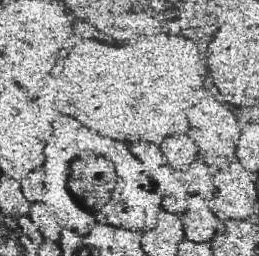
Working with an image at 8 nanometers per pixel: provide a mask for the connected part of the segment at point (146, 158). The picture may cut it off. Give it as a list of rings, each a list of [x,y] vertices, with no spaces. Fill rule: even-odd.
[[[136,141],[130,145],[132,155],[136,155],[146,167],[148,171],[156,173],[160,169],[160,165],[164,163],[164,155],[160,151],[158,143],[150,143],[150,141]]]

